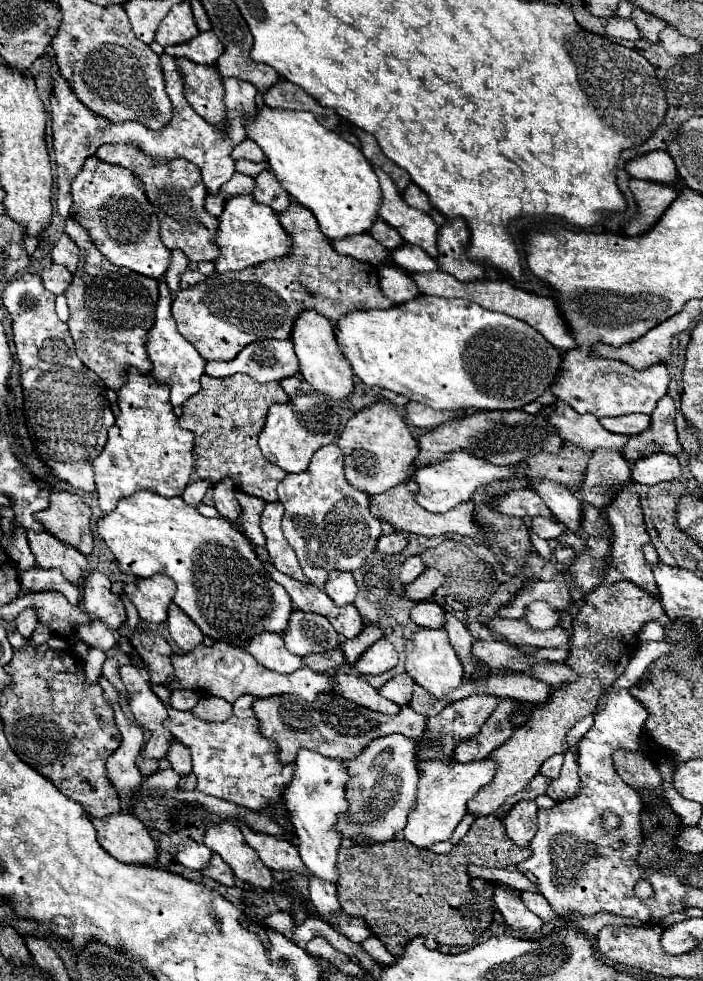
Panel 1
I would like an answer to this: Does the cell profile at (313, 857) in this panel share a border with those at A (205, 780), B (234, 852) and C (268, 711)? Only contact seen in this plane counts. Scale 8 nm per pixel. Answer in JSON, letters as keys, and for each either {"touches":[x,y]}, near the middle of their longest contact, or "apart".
{"A":{"touches":[284,805]},"B":"apart","C":{"touches":[318,752]}}

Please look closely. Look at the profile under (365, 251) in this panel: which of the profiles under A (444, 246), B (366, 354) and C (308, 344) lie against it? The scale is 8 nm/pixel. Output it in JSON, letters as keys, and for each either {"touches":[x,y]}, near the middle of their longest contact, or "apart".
{"A":"apart","B":"apart","C":"apart"}

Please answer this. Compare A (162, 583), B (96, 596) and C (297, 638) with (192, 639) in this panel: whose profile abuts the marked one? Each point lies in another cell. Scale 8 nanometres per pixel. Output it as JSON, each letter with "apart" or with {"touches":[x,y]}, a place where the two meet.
{"A":{"touches":[167,612]},"B":"apart","C":"apart"}

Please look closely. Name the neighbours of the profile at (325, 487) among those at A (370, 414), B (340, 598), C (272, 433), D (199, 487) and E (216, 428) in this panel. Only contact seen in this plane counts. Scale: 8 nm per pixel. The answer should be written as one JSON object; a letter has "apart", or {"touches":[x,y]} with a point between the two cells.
{"A":{"touches":[345,474]},"B":{"touches":[334,571]},"C":{"touches":[310,459]},"D":"apart","E":{"touches":[277,486]}}

